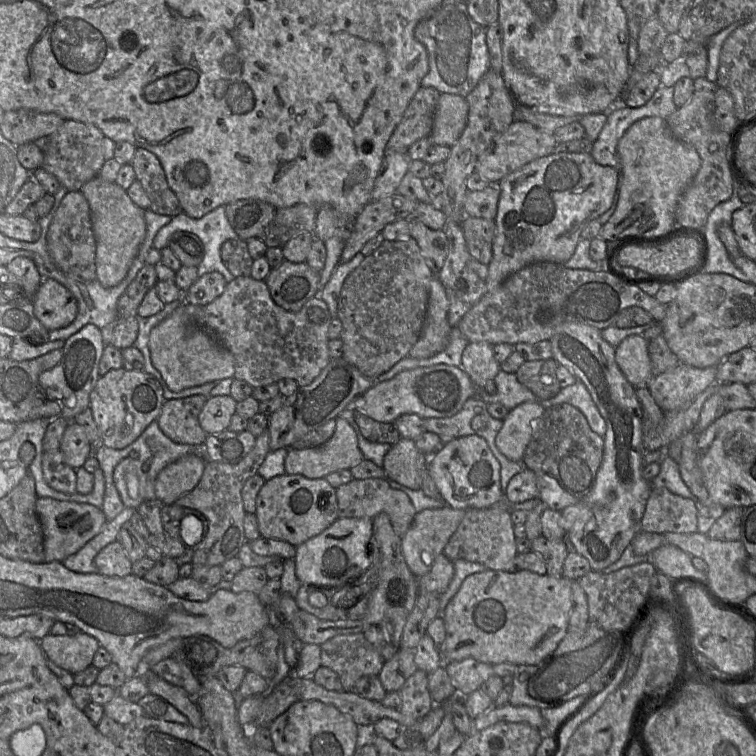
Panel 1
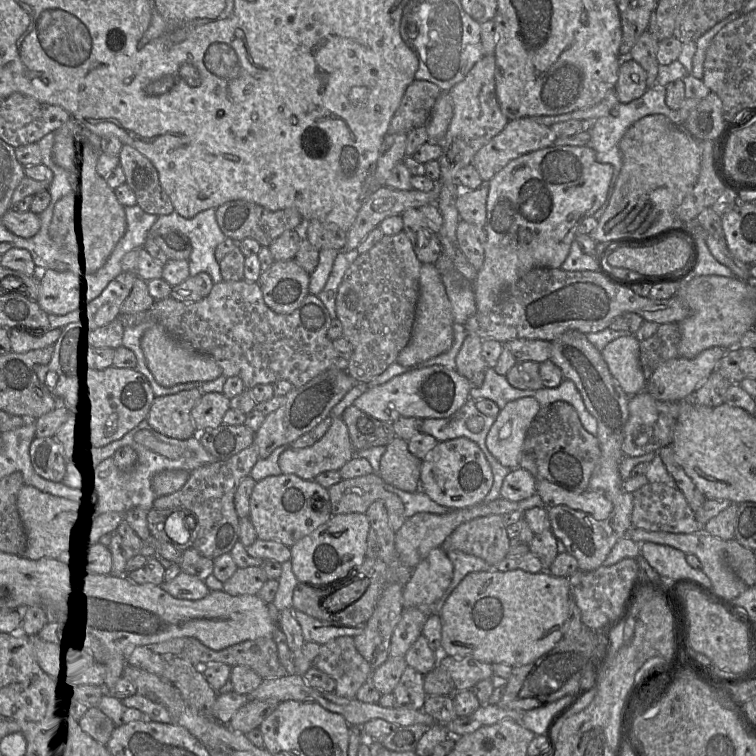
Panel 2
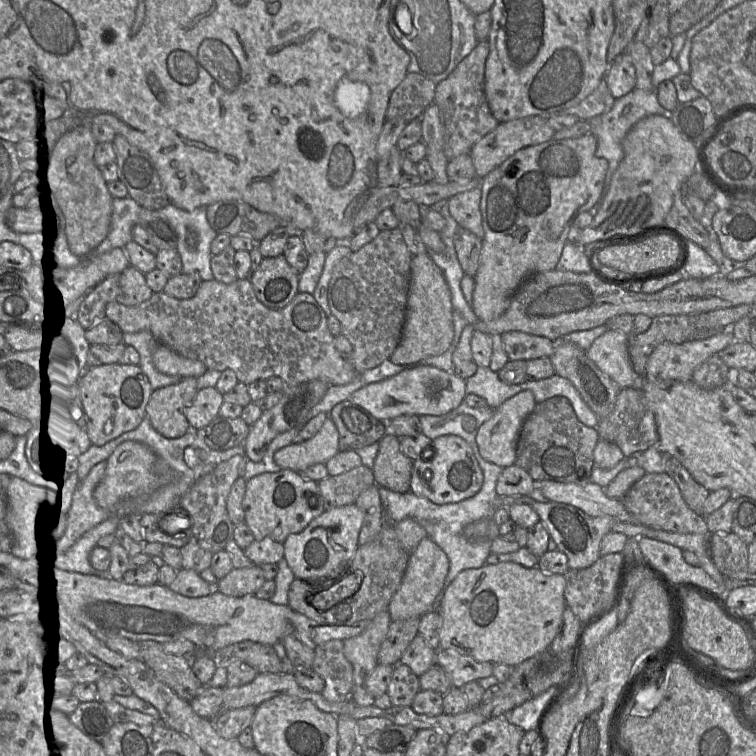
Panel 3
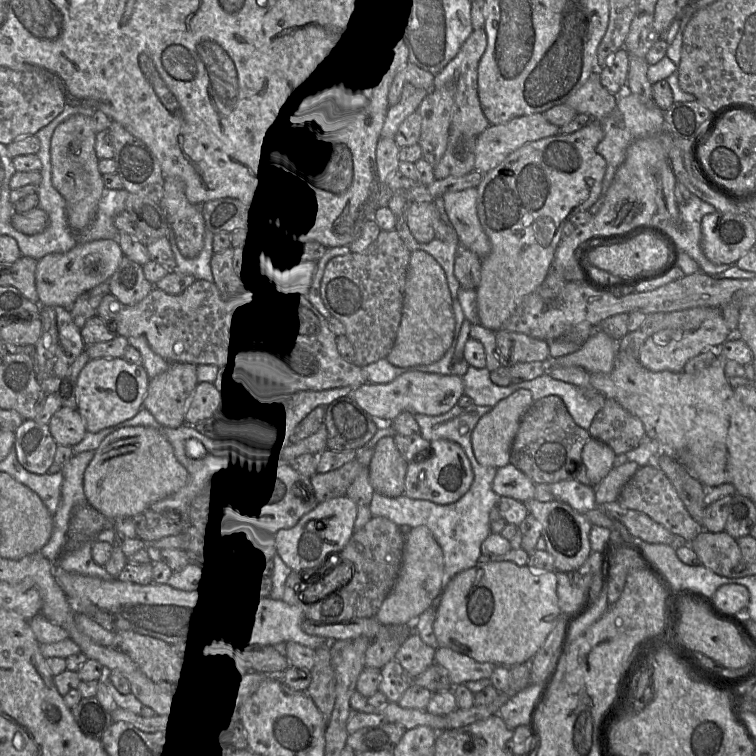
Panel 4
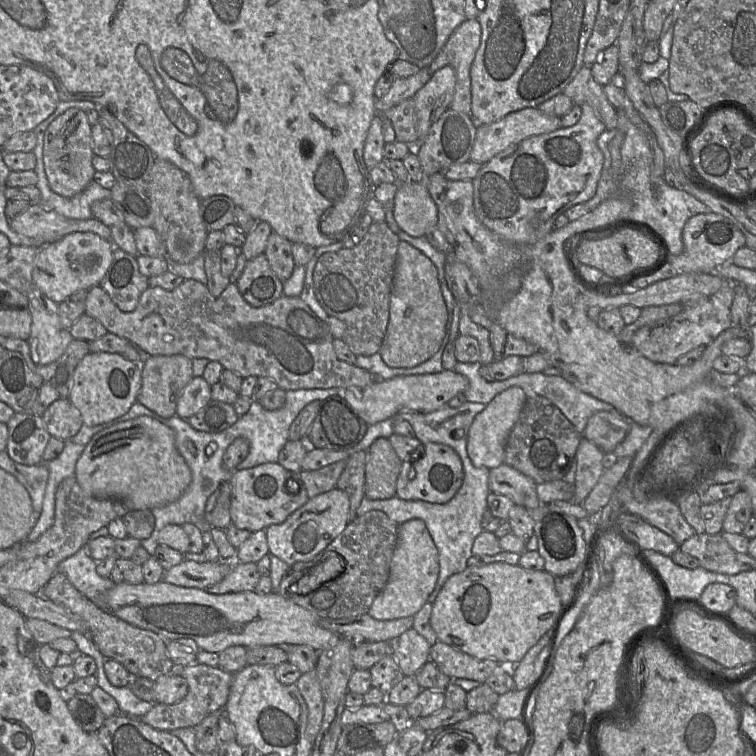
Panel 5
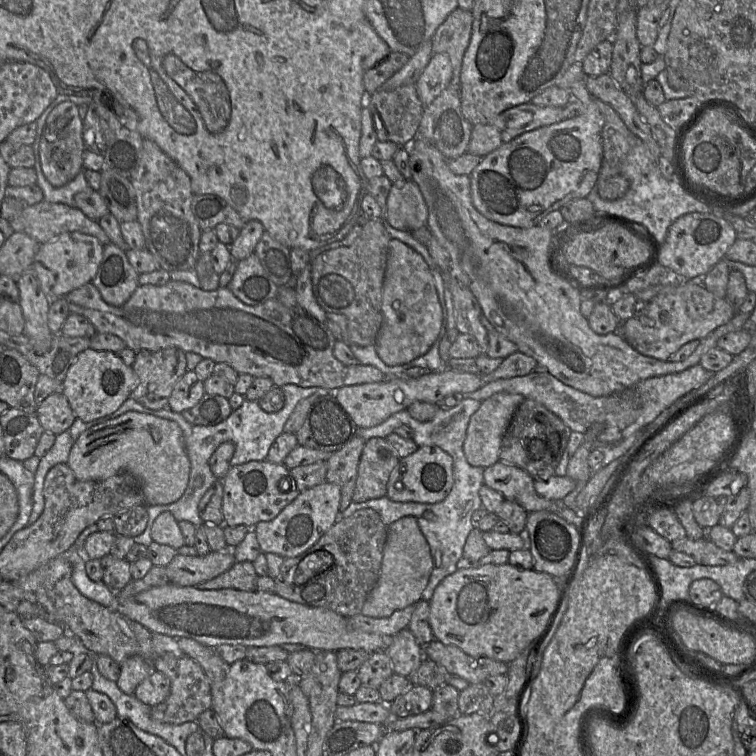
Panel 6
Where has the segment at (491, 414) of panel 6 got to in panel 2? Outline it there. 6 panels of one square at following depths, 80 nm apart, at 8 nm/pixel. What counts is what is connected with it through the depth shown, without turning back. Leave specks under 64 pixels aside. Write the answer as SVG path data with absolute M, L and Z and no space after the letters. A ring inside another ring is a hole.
M522 397L500 409L485 443L489 452L505 467L519 466L522 446L528 428L540 409L534 397Z

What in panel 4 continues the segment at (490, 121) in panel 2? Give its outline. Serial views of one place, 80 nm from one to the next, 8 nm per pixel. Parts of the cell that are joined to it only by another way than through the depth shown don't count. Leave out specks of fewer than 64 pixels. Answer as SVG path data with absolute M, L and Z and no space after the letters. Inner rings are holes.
M474 30L463 43L457 55L439 74L434 76L432 90L444 86L453 88L453 114L450 129L457 130L466 136L477 137L491 125L482 111L477 86L478 64L485 52L486 45L485 30Z

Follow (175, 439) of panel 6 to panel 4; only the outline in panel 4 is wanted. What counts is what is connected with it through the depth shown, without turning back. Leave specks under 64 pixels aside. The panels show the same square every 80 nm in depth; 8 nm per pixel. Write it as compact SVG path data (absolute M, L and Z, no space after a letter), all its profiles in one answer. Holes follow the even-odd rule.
M144 426L122 427L109 433L94 451L84 473L87 502L110 520L133 517L153 503L180 490L187 482L187 470L174 455L169 441L156 429Z

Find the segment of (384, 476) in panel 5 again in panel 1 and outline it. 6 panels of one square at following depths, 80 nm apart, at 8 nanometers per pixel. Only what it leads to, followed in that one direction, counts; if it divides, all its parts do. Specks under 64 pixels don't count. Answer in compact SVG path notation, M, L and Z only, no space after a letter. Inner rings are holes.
M401 438L384 457L383 470L389 481L412 490L422 489L429 457L415 445L414 440Z

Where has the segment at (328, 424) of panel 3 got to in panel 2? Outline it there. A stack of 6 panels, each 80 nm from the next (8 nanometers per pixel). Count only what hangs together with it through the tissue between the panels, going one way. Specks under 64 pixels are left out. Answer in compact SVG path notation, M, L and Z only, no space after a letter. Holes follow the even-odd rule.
M336 417L321 439L306 448L286 449L278 464L284 474L314 480L320 473L338 471L354 456L347 426L341 417Z

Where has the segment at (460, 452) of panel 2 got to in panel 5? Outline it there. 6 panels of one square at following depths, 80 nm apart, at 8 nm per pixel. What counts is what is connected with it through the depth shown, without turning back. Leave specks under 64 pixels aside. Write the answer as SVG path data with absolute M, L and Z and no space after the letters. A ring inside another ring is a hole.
M430 442L424 444L419 456L402 462L396 481L396 497L403 500L423 500L434 504L445 504L460 489L463 476L463 466L458 454L447 445Z

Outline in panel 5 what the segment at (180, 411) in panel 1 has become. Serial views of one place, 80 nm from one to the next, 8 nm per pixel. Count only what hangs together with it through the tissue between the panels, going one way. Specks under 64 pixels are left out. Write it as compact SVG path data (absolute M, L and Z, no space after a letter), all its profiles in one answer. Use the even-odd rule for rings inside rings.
M183 355L150 356L141 363L141 389L137 401L163 418L176 415L177 401L187 384L192 380L192 360Z

